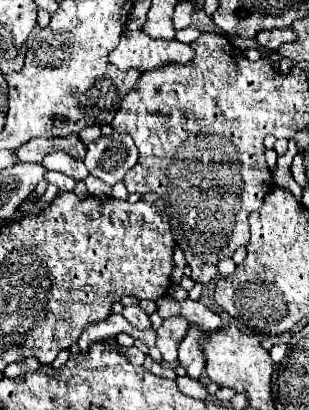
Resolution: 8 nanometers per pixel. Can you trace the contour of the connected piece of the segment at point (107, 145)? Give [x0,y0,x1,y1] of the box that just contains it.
[84,132,138,186]

